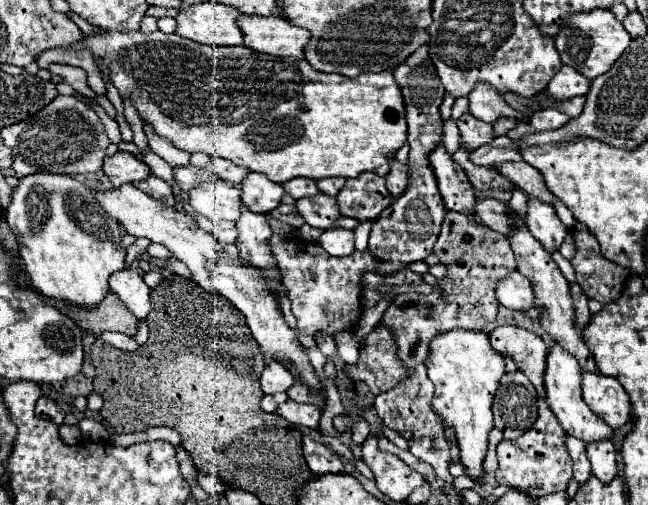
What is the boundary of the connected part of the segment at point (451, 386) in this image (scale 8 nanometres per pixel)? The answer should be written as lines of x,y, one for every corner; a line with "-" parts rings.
451,330
449,334
441,334
431,342
431,352
433,356
427,364
427,374
435,384
433,406
443,418
445,426
455,430
461,448
461,464
473,478
481,478
481,462
487,452
487,434
493,428
491,404
501,376
507,374
505,358
491,348
487,332
479,330

